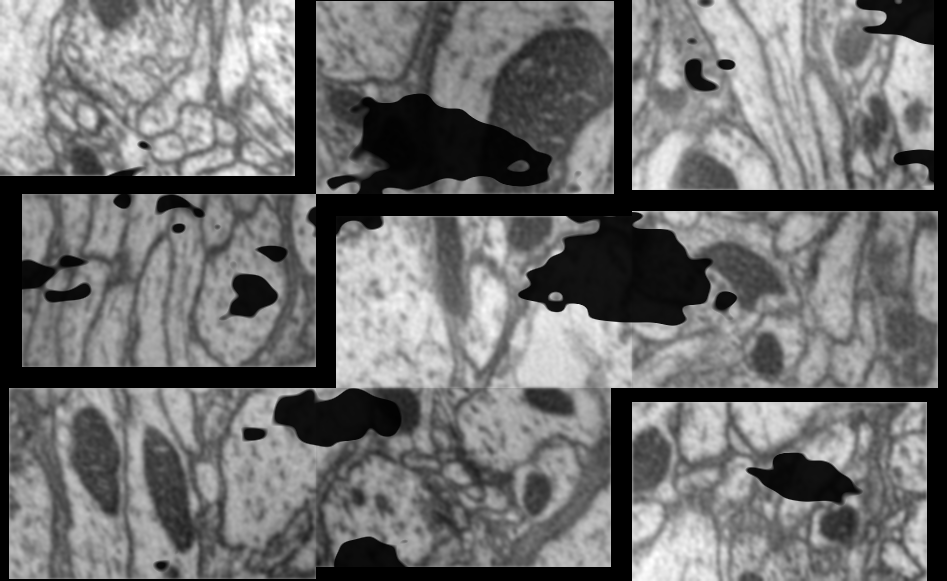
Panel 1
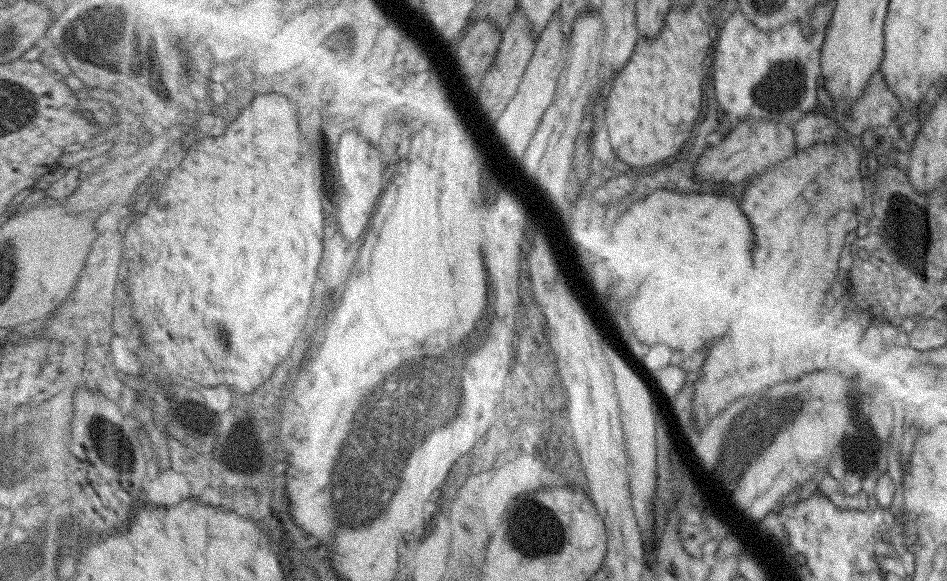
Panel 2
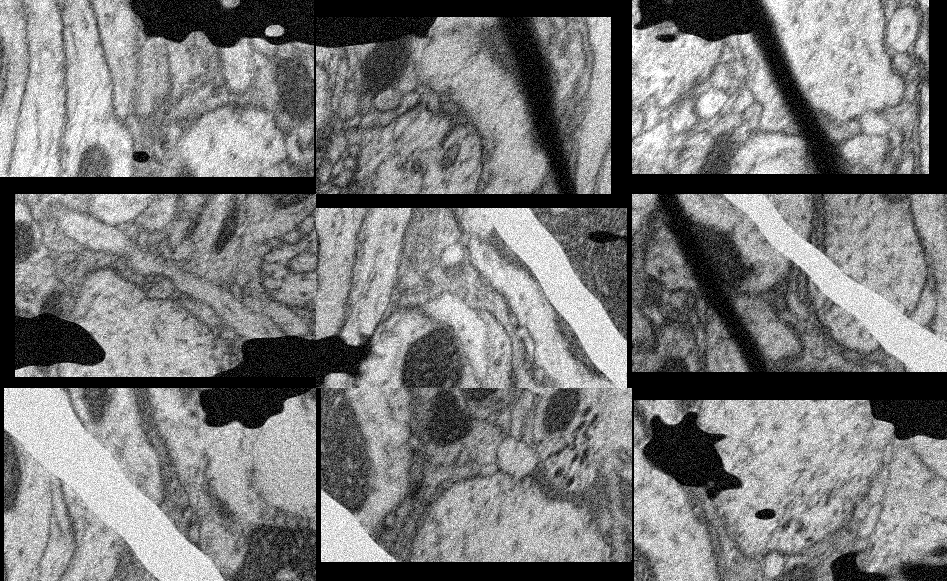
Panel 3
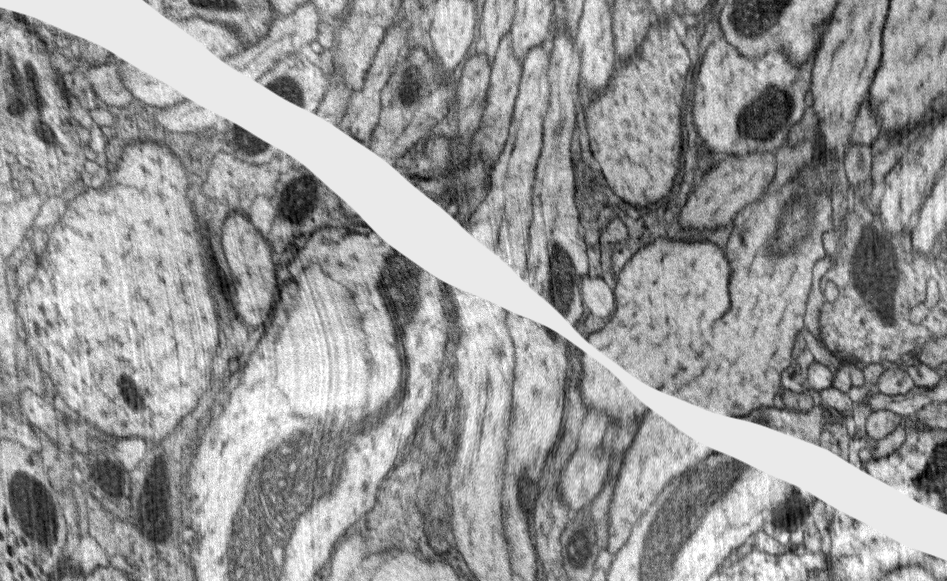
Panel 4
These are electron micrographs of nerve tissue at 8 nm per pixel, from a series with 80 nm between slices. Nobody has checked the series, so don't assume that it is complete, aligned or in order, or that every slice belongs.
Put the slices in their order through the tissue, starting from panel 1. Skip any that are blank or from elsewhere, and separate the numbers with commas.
1, 3, 2, 4

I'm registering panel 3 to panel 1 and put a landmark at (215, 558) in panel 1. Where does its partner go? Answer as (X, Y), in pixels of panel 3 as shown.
(904, 105)

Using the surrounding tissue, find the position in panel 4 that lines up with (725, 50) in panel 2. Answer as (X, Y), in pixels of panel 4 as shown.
(704, 71)

